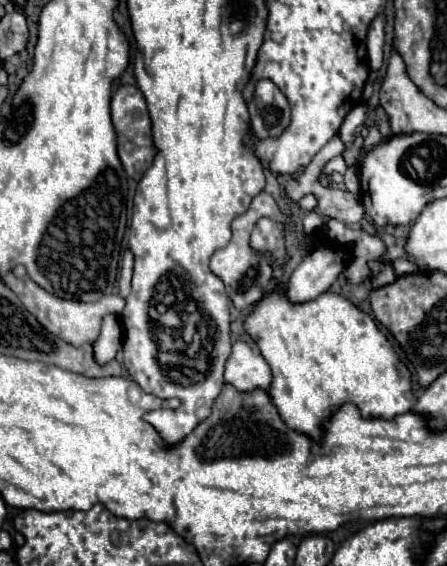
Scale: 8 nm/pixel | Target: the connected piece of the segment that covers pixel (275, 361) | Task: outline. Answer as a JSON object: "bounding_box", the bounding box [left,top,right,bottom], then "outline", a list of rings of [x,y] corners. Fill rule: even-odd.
{"bounding_box":[243,217,415,439],"outline":[[[261,217],[257,221],[251,233],[251,249],[273,257],[271,267],[273,267],[273,279],[277,281],[277,287],[251,309],[243,325],[249,337],[261,349],[269,367],[273,369],[275,383],[271,383],[269,395],[281,419],[287,423],[287,427],[311,435],[313,439],[319,439],[323,421],[343,403],[355,403],[365,419],[369,417],[393,419],[395,415],[411,411],[415,405],[411,393],[411,377],[401,375],[397,355],[391,343],[387,341],[387,337],[377,329],[375,321],[367,313],[357,309],[349,299],[337,293],[323,293],[315,301],[307,301],[307,303],[291,303],[289,297],[285,295],[285,285],[281,283],[285,263],[289,261],[285,249],[285,235],[277,229],[275,221],[271,221],[269,217]]]}

